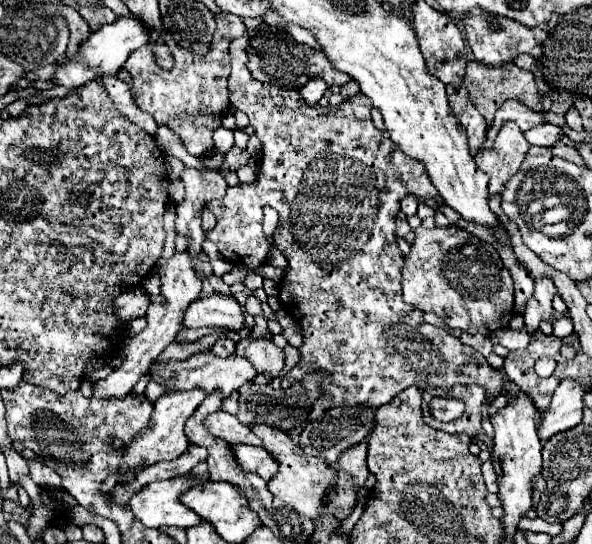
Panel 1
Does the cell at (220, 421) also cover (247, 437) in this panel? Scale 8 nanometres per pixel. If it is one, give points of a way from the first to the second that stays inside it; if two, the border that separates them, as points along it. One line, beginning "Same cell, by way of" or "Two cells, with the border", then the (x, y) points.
Same cell, by way of (232, 433)

